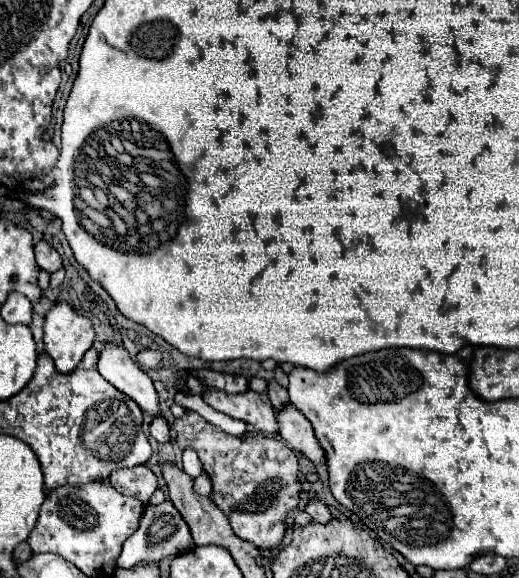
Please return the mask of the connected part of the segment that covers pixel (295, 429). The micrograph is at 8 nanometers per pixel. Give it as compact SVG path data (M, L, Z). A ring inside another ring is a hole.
M292 404L282 406L276 410L276 422L278 422L278 434L280 438L292 448L300 450L314 466L324 466L324 450L318 444L312 424L306 420L304 414L300 414Z

